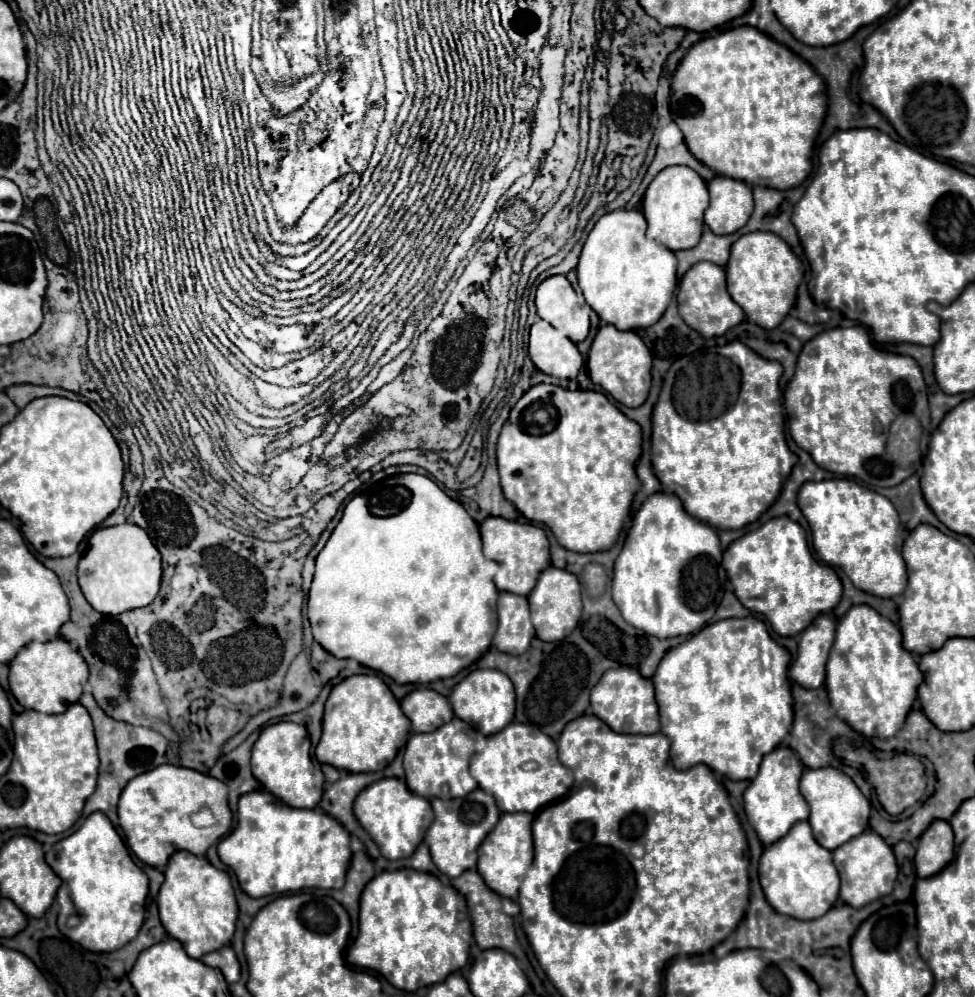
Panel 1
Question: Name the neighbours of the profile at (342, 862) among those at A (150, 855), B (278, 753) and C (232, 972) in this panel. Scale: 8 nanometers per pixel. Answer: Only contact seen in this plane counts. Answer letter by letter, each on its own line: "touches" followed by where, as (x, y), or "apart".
A: touches (224, 836)
B: touches (287, 804)
C: apart

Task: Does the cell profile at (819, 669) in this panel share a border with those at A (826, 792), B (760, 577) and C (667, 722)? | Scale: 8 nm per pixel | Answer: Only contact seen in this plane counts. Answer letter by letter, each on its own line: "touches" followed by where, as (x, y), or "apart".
A: apart
B: touches (812, 621)
C: touches (788, 670)

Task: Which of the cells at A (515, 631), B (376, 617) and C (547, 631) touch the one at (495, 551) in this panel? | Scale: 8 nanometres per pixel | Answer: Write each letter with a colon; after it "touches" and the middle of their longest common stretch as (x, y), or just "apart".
A: touches (513, 593)
B: touches (488, 558)
C: touches (536, 579)

